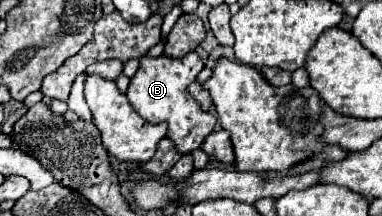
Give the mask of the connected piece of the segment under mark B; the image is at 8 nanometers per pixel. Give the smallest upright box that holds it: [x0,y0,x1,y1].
[126,52,216,154]

